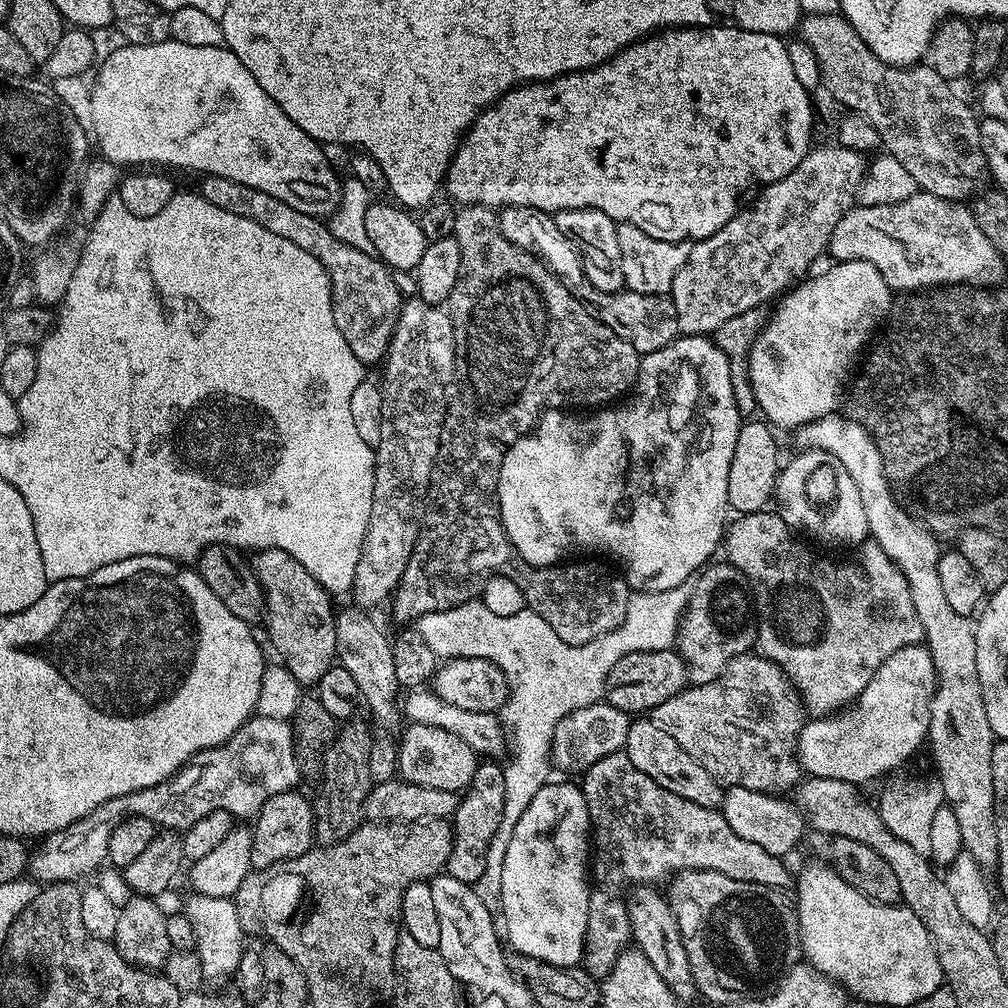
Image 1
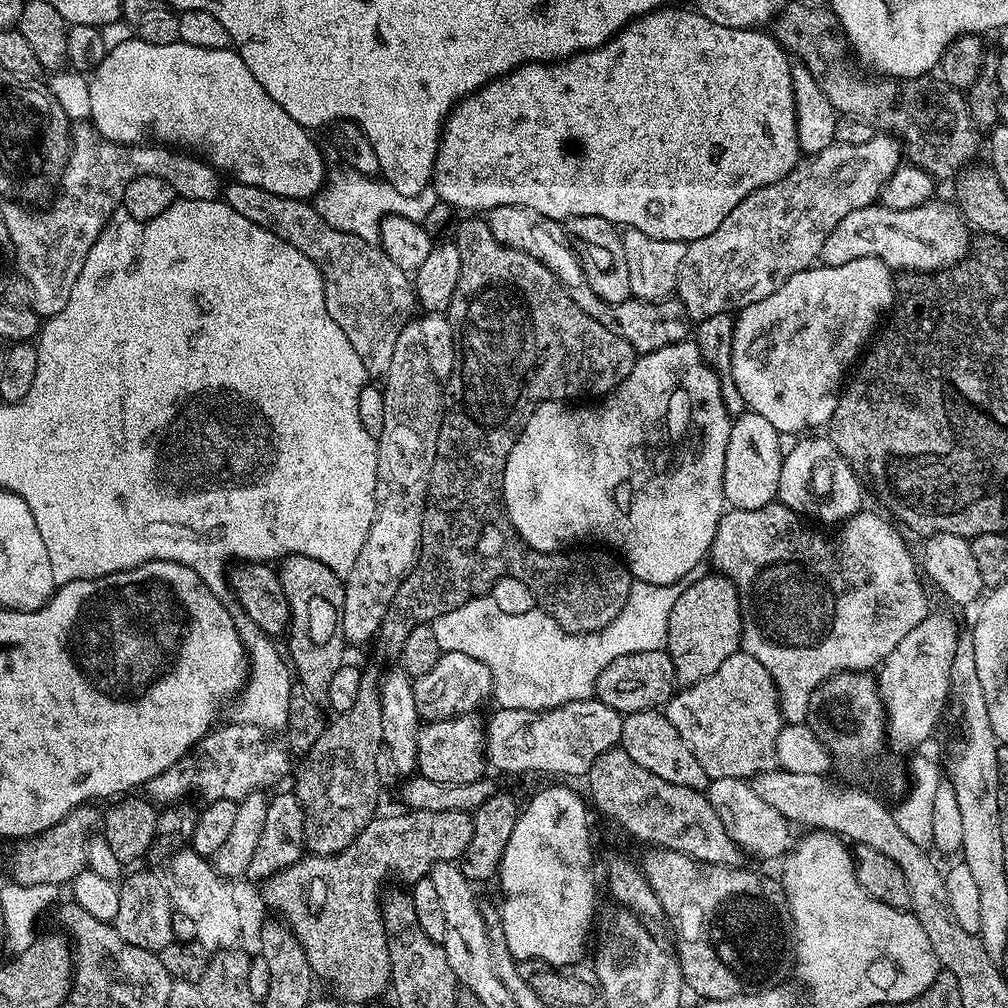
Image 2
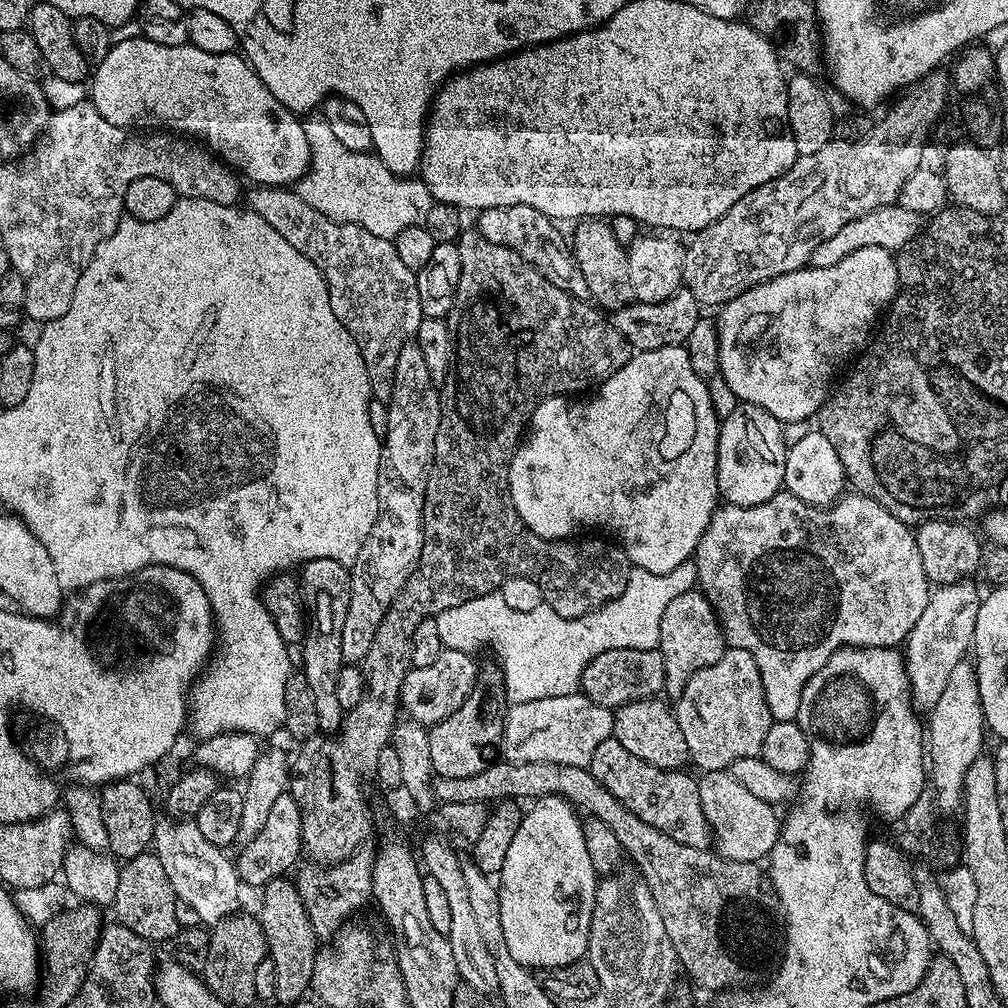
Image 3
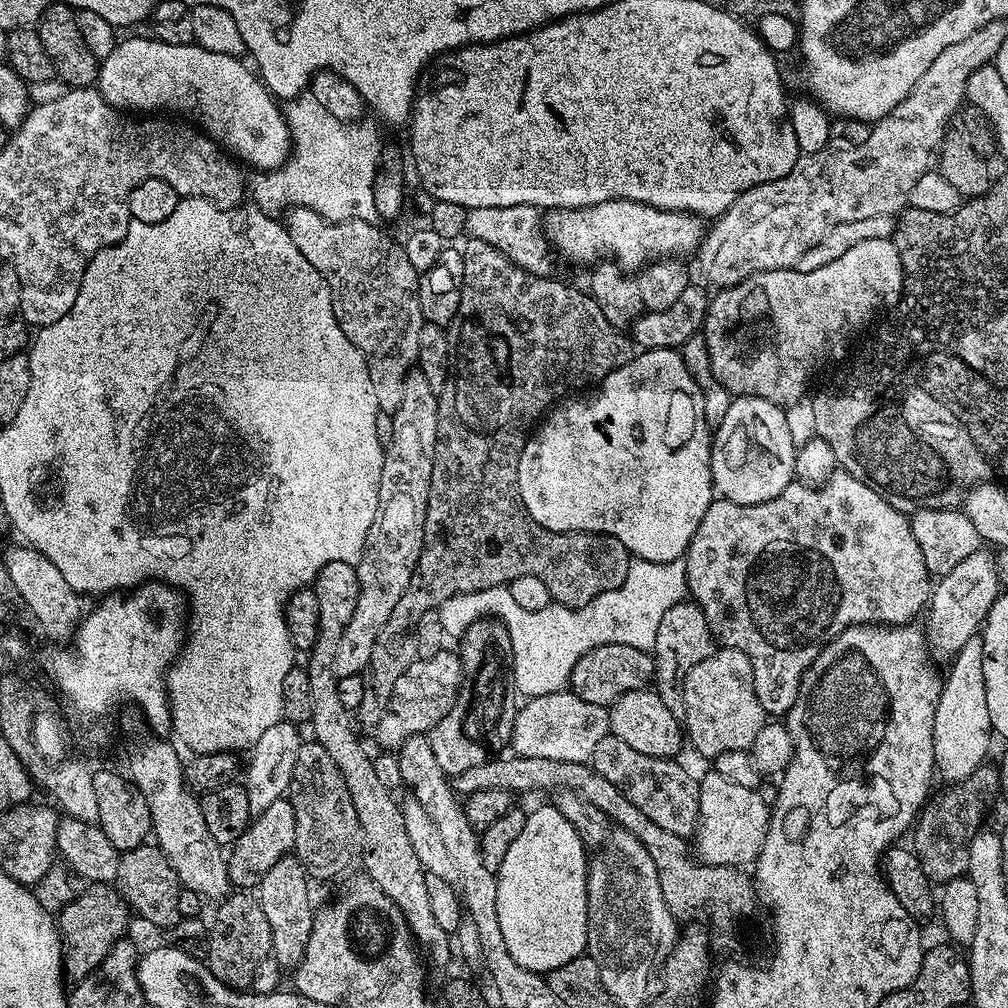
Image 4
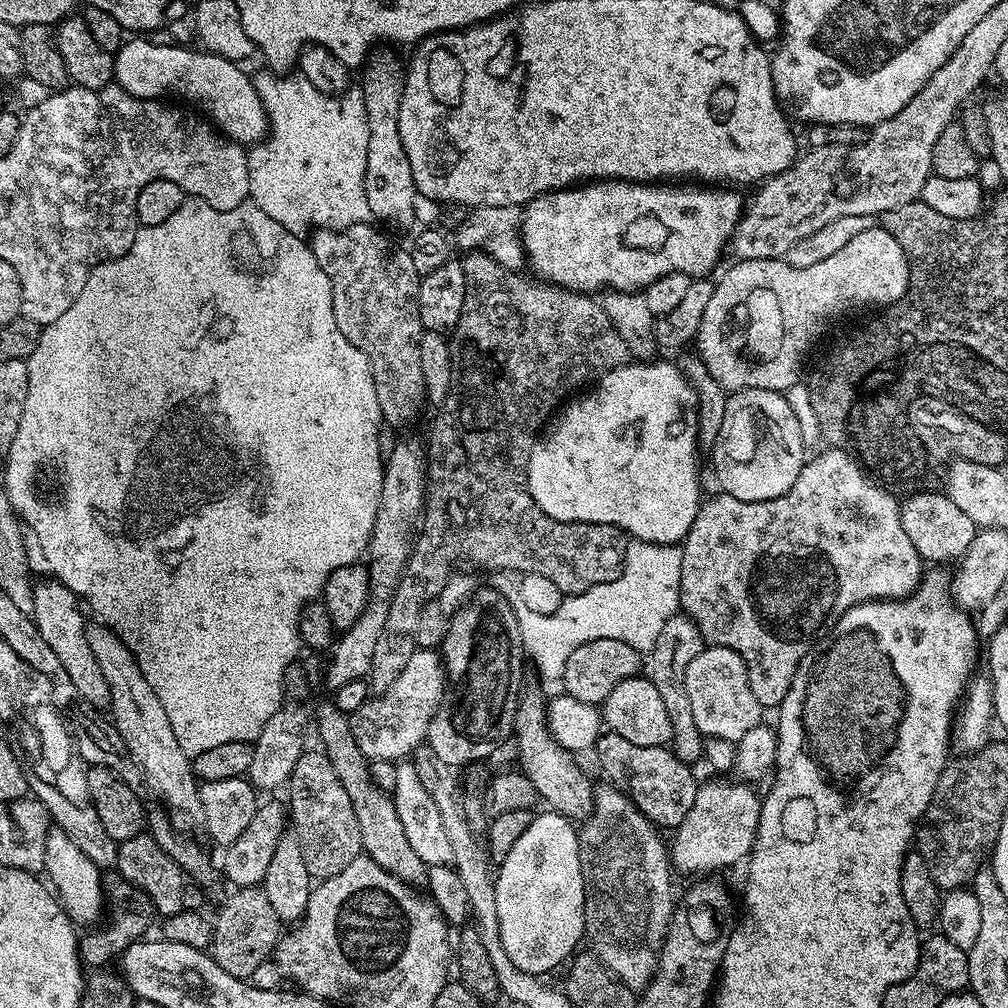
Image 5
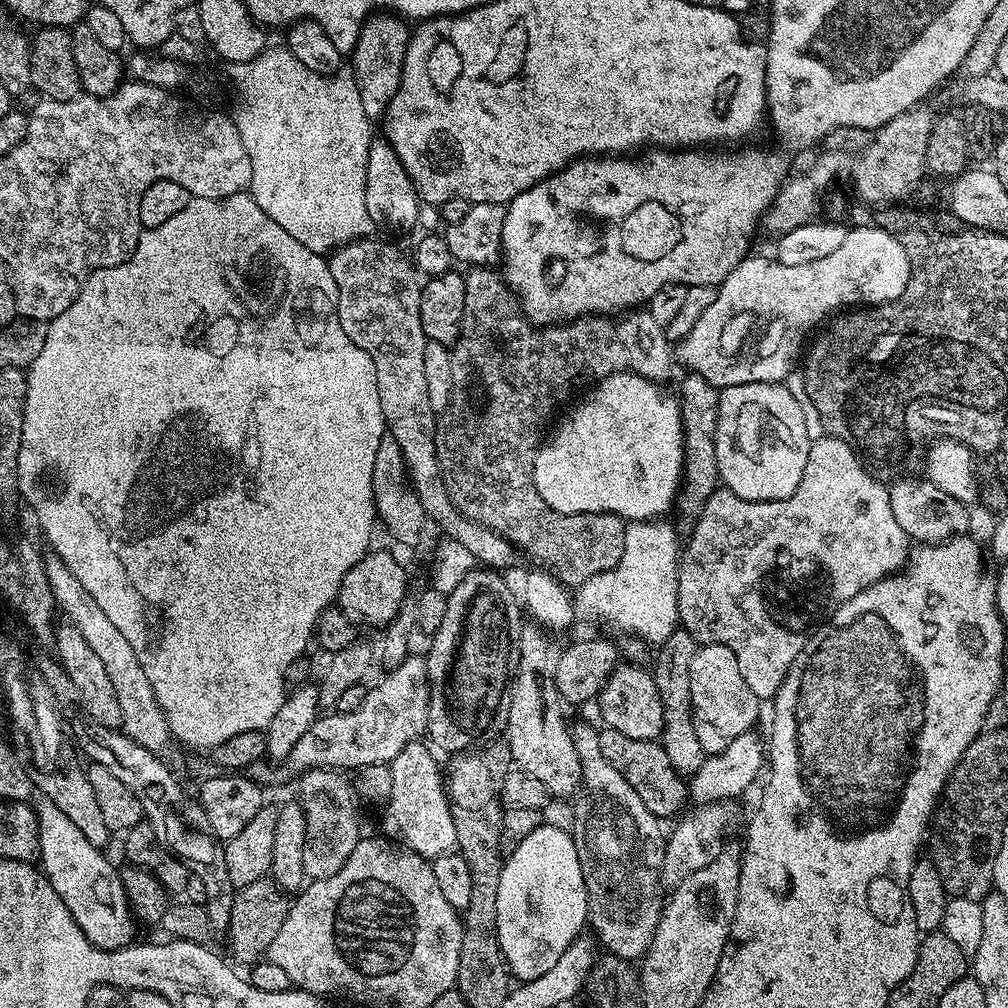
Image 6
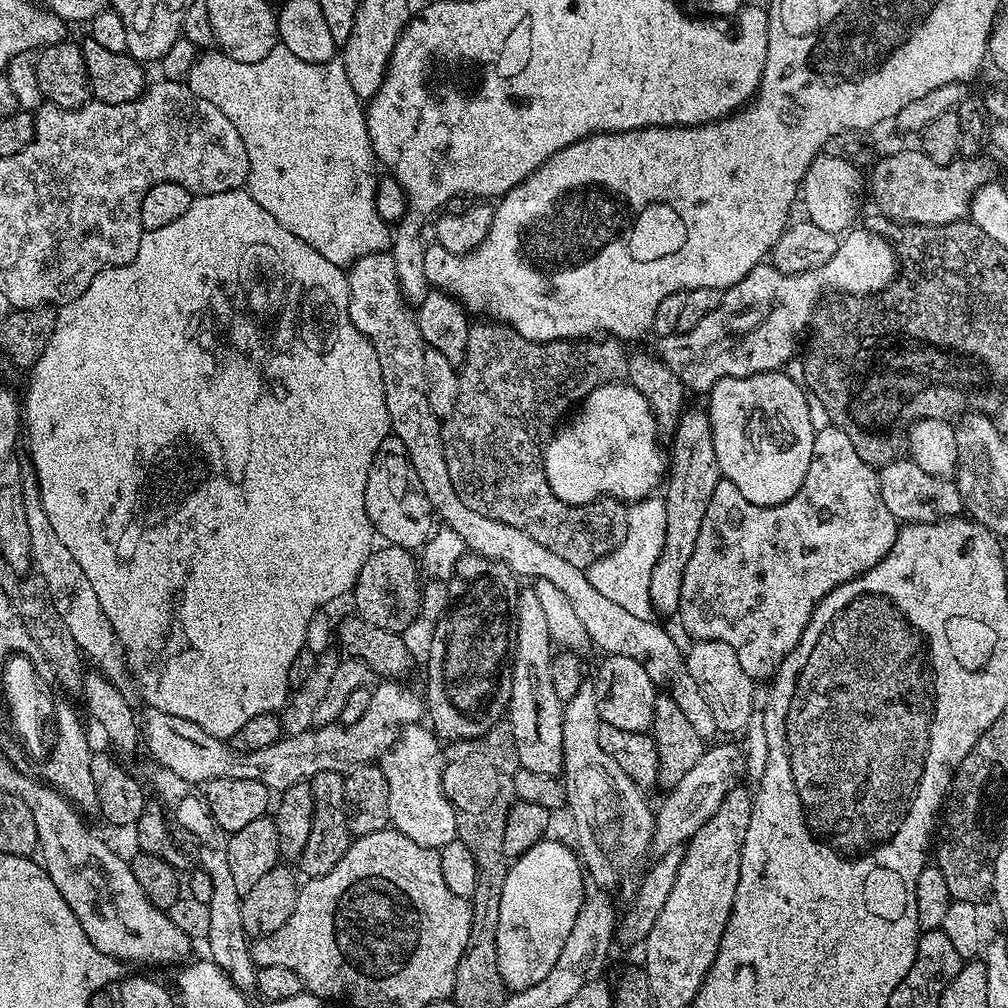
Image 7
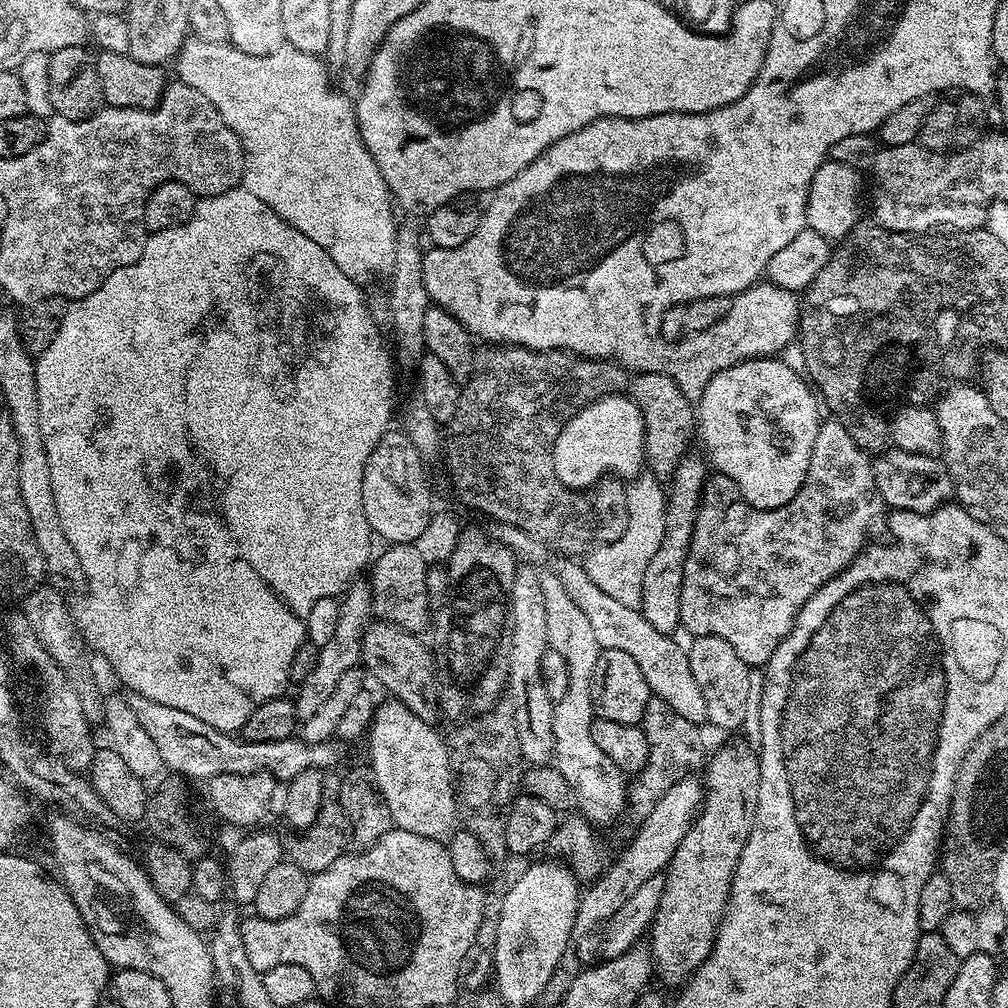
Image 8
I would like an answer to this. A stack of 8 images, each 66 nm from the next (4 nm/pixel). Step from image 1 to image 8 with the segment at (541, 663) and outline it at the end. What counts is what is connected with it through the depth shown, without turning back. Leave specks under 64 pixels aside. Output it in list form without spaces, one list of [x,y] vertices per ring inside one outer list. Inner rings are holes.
[[[644,470],[627,485],[628,525],[626,534],[609,544],[595,545],[583,561],[590,582],[598,590],[606,590],[610,598],[618,598],[622,606],[639,608],[642,602],[642,578],[646,574],[646,565],[658,551],[658,542],[662,542],[664,533],[664,501],[666,488],[651,472]]]

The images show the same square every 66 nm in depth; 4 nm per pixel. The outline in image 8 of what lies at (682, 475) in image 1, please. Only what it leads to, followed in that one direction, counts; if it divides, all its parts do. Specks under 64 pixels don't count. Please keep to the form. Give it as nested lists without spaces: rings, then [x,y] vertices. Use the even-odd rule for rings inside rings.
[[[635,402],[628,403],[628,412],[596,412],[594,405],[586,406],[562,426],[552,447],[554,474],[567,488],[583,490],[608,477],[635,478],[645,467],[644,423]]]

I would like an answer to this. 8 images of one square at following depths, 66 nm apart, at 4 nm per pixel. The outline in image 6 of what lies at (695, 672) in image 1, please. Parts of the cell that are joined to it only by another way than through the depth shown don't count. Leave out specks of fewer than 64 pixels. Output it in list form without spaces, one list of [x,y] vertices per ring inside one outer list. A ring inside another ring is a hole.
[[[682,627],[666,638],[666,642],[659,645],[656,668],[651,669],[654,682],[660,691],[660,701],[664,711],[664,730],[662,743],[666,750],[666,758],[670,758],[670,766],[685,778],[690,778],[700,769],[706,759],[702,745],[698,742],[696,729],[697,717],[694,715],[692,695],[690,694],[690,670],[688,663],[694,658],[698,645],[696,639]]]

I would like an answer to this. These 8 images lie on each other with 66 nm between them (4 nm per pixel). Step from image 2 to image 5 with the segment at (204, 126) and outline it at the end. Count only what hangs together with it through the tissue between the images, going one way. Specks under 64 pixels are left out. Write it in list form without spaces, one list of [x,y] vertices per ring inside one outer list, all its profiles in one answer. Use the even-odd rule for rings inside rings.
[[[152,38],[129,39],[114,53],[114,80],[123,92],[140,100],[185,100],[180,102],[199,110],[229,140],[238,144],[255,146],[265,139],[268,115],[256,93],[253,77],[247,76],[237,61],[192,46],[175,42],[155,44],[148,39]]]

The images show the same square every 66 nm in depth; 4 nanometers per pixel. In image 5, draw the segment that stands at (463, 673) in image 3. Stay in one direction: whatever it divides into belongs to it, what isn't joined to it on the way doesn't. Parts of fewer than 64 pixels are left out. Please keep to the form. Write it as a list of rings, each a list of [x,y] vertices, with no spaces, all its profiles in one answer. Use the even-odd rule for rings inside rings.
[[[417,648],[415,654],[410,658],[410,662],[406,662],[406,670],[402,670],[402,674],[398,674],[396,681],[383,694],[369,699],[368,703],[351,713],[352,734],[358,742],[362,754],[367,756],[369,761],[400,762],[411,757],[416,749],[427,741],[430,722],[440,705],[443,704],[445,695],[446,677],[441,653],[431,648]]]

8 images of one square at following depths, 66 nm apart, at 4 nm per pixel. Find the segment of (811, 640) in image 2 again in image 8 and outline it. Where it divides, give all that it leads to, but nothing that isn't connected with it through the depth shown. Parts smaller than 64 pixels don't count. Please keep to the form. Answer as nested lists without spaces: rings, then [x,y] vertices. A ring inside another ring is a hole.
[[[835,418],[825,419],[821,423],[818,438],[814,438],[812,461],[808,467],[806,478],[802,482],[798,494],[794,494],[794,498],[790,502],[786,502],[786,506],[781,508],[755,508],[753,504],[744,500],[743,494],[740,493],[740,487],[729,476],[709,475],[707,482],[704,483],[704,493],[700,499],[700,509],[698,510],[698,518],[696,519],[694,534],[690,542],[690,550],[686,554],[686,562],[682,570],[680,622],[683,631],[688,631],[689,637],[692,638],[698,636],[726,638],[726,642],[730,642],[730,646],[734,646],[734,650],[738,653],[738,658],[742,658],[742,662],[746,662],[749,666],[756,666],[756,664],[760,664],[759,666],[767,665],[768,659],[772,657],[774,650],[778,646],[778,642],[782,642],[782,638],[786,638],[786,634],[792,629],[792,623],[796,621],[796,616],[800,613],[807,600],[822,586],[826,586],[826,582],[830,582],[839,572],[852,565],[854,558],[864,551],[870,540],[868,531],[871,530],[872,523],[875,522],[880,508],[882,509],[882,501],[878,494],[876,475],[872,469],[872,460],[869,453],[854,442],[854,439],[847,433],[846,426]]]

